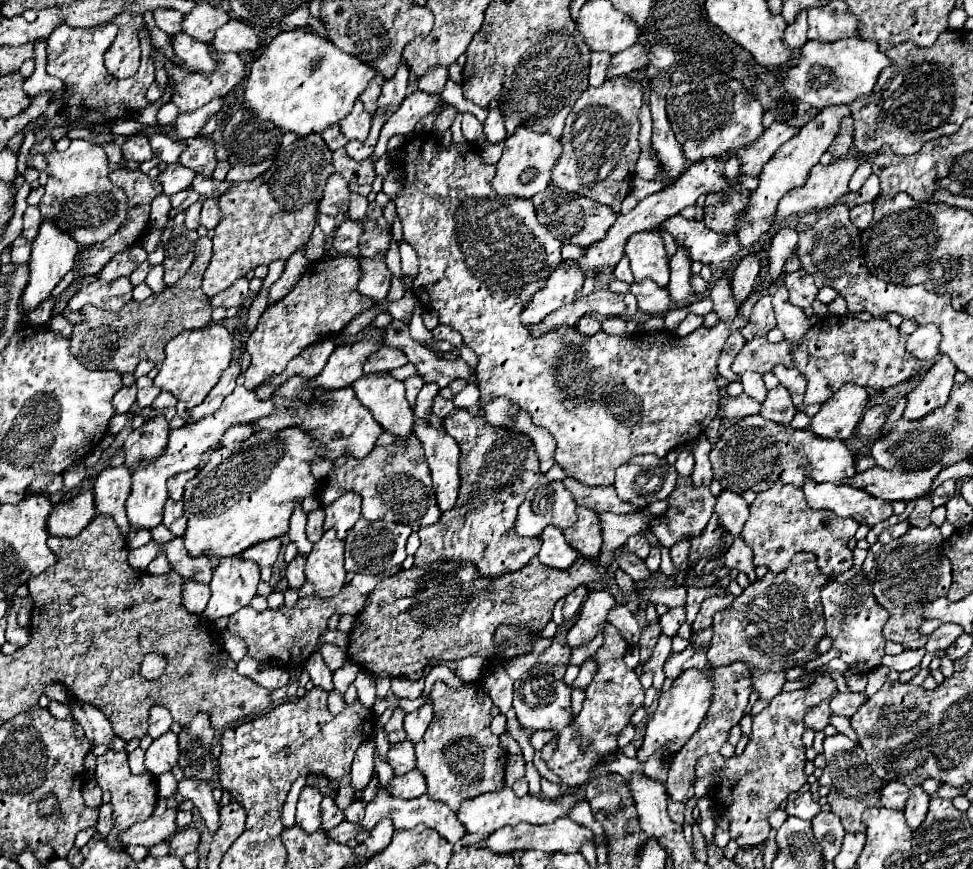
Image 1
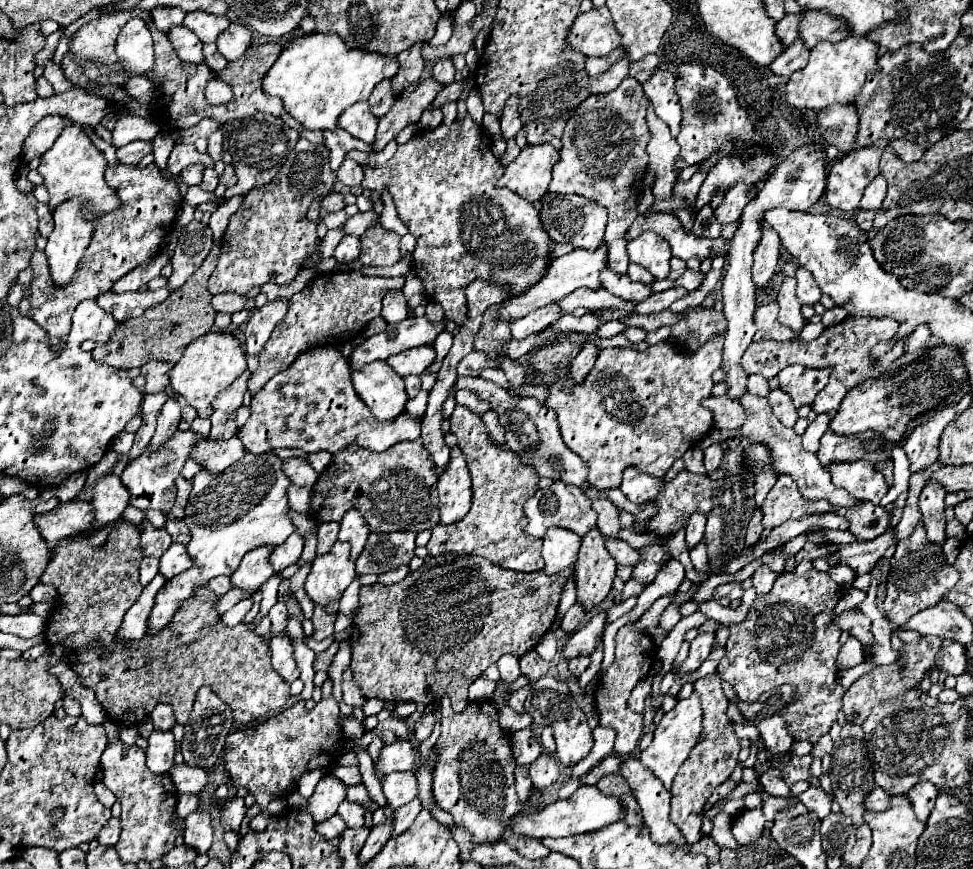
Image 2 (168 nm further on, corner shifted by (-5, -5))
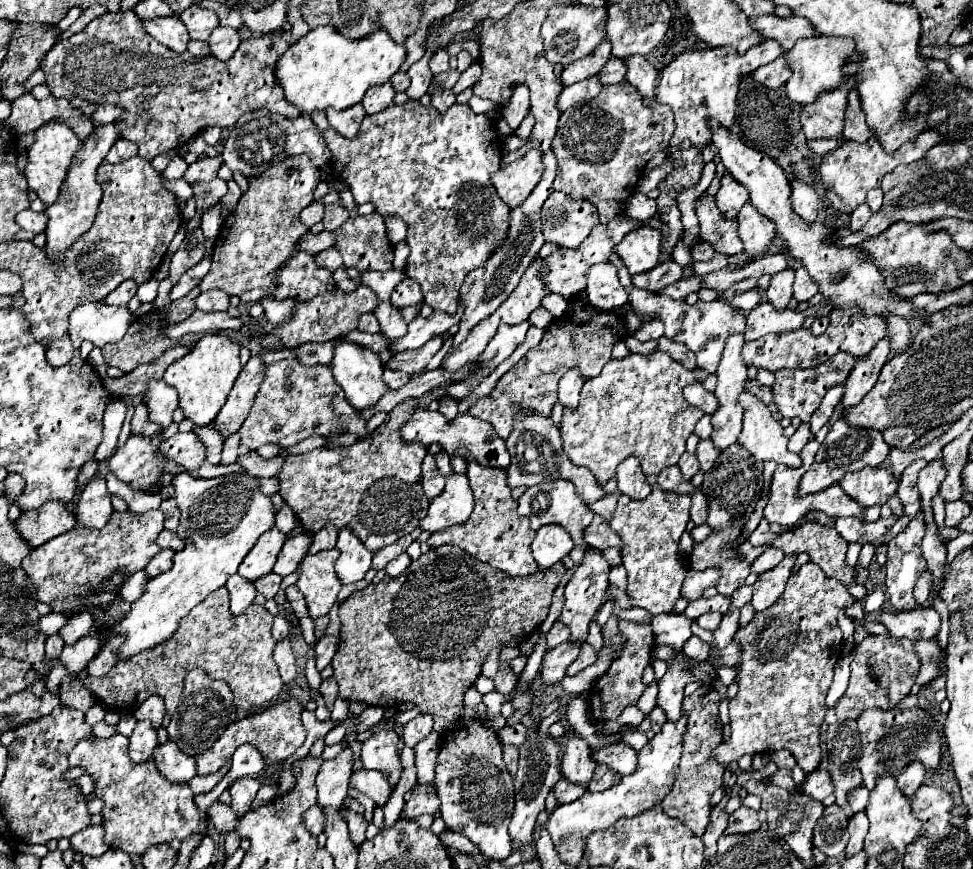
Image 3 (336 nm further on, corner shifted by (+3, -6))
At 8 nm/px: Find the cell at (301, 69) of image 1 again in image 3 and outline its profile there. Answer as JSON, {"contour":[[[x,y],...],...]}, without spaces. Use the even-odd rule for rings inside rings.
{"contour":[[[324,25],[318,29],[308,31],[304,37],[300,37],[294,45],[288,47],[288,51],[280,57],[276,67],[276,81],[284,89],[286,99],[294,103],[302,115],[310,115],[312,111],[326,111],[328,107],[334,109],[348,109],[362,101],[364,93],[374,85],[384,85],[390,81],[390,77],[400,69],[400,65],[406,59],[406,47],[394,43],[394,39],[388,35],[388,31],[378,29],[362,39],[348,39],[340,35],[332,25]]]}

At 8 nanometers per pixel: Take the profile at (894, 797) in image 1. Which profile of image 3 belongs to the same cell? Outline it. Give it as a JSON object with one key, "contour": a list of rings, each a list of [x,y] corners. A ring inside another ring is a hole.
{"contour":[[[856,787],[854,791],[850,791],[850,795],[848,795],[848,803],[850,803],[850,807],[852,807],[852,813],[858,813],[858,811],[862,811],[864,807],[866,807],[866,803],[868,803],[868,789],[866,787]]]}

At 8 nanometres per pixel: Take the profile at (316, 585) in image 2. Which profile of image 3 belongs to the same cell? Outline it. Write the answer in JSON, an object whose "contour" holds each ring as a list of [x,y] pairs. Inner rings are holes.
{"contour":[[[320,551],[316,555],[306,555],[300,563],[300,577],[296,587],[302,591],[310,617],[322,617],[336,603],[336,595],[342,587],[340,579],[334,573],[334,563],[338,559],[338,551]]]}

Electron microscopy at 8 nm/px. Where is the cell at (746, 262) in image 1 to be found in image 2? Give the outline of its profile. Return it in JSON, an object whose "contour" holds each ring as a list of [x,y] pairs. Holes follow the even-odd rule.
{"contour":[[[766,224],[762,232],[762,240],[754,250],[754,266],[752,266],[752,280],[756,288],[766,288],[770,278],[776,274],[778,258],[780,258],[780,238],[778,234]]]}

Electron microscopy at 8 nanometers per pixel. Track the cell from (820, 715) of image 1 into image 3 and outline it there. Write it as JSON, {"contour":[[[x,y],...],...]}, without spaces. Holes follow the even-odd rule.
{"contour":[[[806,563],[788,579],[784,595],[770,609],[738,629],[734,641],[742,643],[744,653],[736,675],[740,689],[730,701],[732,735],[714,749],[714,761],[728,767],[742,755],[788,749],[802,771],[816,771],[822,761],[818,731],[828,709],[824,699],[842,643],[838,613],[854,601],[838,579],[826,577],[816,563]]]}

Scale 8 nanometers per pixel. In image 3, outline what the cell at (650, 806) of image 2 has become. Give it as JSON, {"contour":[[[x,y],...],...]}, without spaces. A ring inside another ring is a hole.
{"contour":[[[612,743],[592,751],[592,759],[596,763],[604,763],[620,775],[630,775],[636,769],[636,749],[626,743]]]}

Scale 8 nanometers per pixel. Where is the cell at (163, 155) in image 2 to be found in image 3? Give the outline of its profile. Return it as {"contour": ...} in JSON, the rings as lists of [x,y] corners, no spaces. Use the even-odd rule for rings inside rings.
{"contour":[[[174,157],[170,161],[170,165],[166,167],[166,171],[162,173],[162,177],[164,179],[178,179],[178,177],[182,177],[186,173],[186,167],[188,167],[188,163],[182,157]]]}

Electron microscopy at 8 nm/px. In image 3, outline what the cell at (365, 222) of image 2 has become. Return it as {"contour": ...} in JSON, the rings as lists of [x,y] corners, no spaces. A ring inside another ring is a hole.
{"contour":[[[308,231],[308,233],[302,237],[300,251],[310,251],[312,255],[318,255],[320,251],[324,251],[324,249],[328,249],[328,247],[332,247],[332,245],[334,245],[334,233],[322,231],[322,233],[314,235],[314,233]]]}

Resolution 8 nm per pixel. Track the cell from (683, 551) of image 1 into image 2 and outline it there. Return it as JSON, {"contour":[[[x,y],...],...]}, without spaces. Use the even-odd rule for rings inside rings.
{"contour":[[[692,514],[692,518],[686,524],[686,546],[688,546],[688,550],[692,550],[704,538],[704,526],[706,526],[706,516],[704,514]]]}

